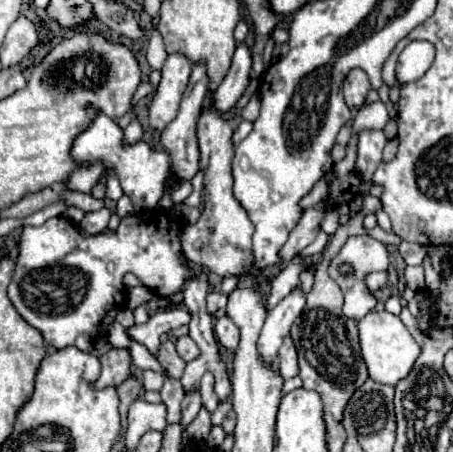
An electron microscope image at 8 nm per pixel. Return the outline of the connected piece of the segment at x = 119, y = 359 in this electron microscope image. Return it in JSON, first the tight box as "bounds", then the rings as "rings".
{"bounds":[92,347,132,389],"rings":[[[112,347],[108,353],[100,357],[100,363],[102,363],[102,371],[98,379],[92,383],[94,389],[118,387],[128,377],[132,377],[132,355],[128,349]]]}

